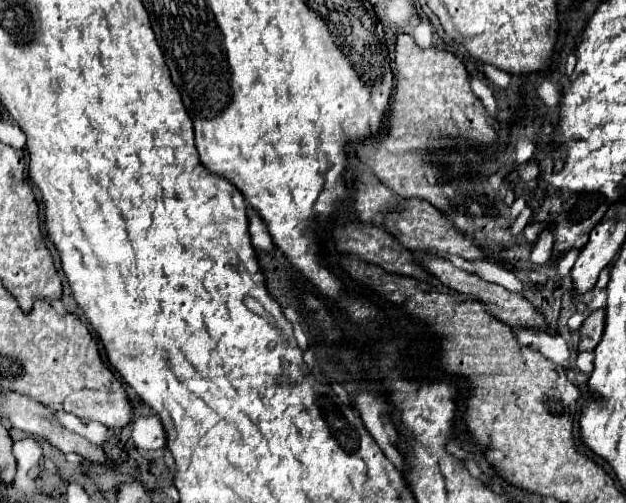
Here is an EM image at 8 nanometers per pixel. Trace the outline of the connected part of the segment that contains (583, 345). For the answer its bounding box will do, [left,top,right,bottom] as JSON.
[577,310,605,352]

